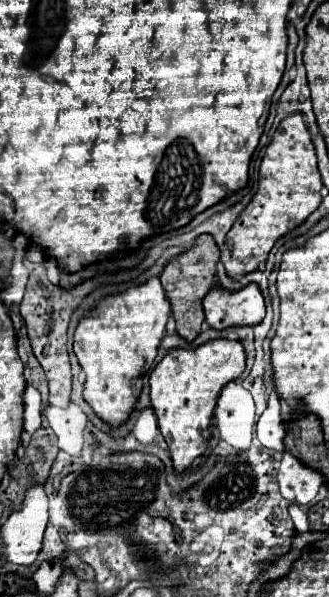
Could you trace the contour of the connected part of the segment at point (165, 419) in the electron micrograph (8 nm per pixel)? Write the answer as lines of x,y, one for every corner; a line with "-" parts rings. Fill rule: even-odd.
216,339
208,341
194,351
172,349
150,375
150,399
158,417
160,431
168,445
172,465
176,473
186,471
196,457
206,453
210,433
210,421
222,387
238,379
244,371
244,347
240,341

